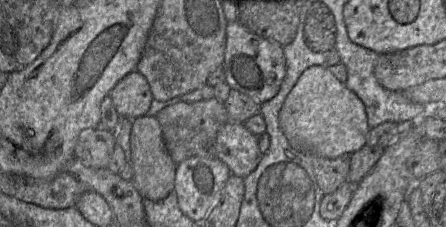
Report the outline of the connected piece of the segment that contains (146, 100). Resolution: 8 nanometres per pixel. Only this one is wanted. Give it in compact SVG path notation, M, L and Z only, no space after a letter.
M136 70L123 77L109 95L121 119L146 115L154 99L147 79Z

